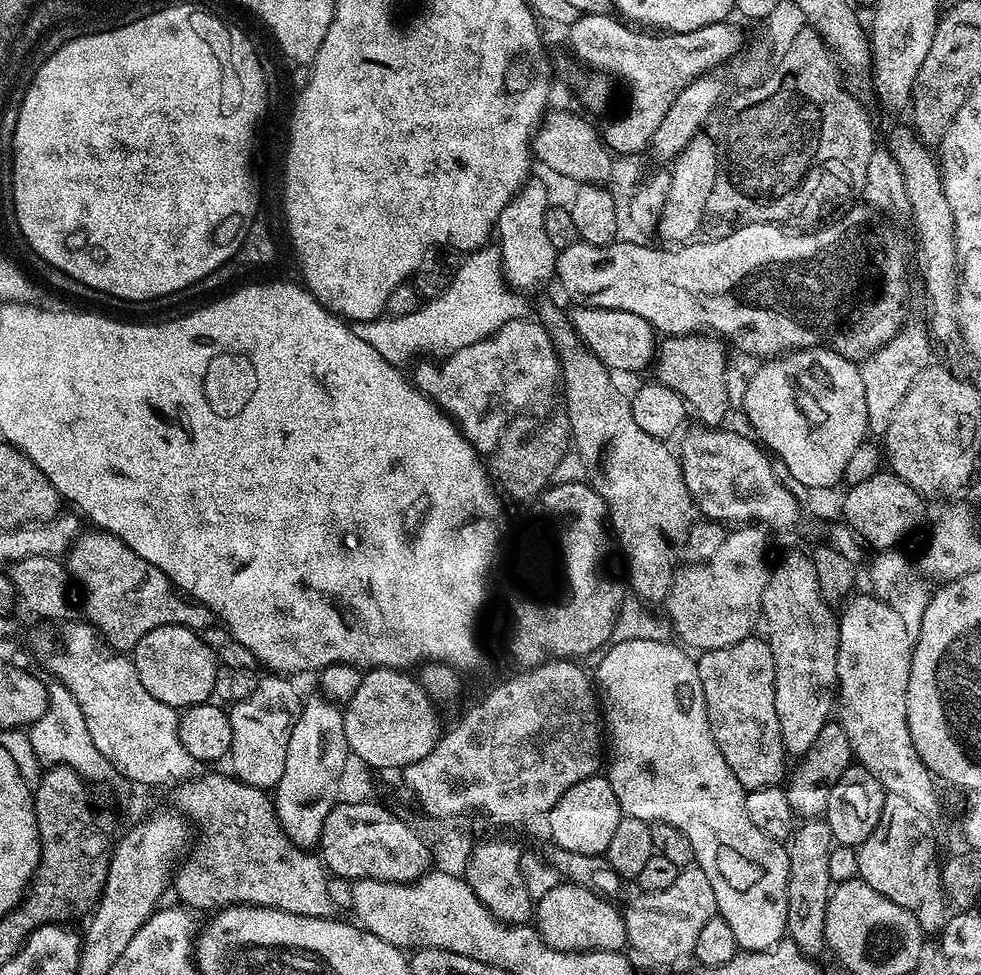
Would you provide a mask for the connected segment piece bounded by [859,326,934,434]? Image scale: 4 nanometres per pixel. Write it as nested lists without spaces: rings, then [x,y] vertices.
[[[905,326],[886,346],[882,346],[873,356],[867,356],[859,361],[862,374],[862,386],[866,389],[866,414],[868,415],[868,427],[873,433],[884,434],[891,424],[891,418],[901,402],[902,396],[910,387],[910,382],[917,377],[918,372],[933,363],[932,344],[933,337],[929,329],[911,328]]]

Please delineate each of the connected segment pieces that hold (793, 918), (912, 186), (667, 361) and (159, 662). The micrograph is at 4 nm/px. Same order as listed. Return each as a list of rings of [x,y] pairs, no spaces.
[[[808,818],[804,824],[793,831],[787,841],[788,849],[788,901],[786,902],[786,918],[788,919],[787,939],[794,941],[807,956],[819,957],[820,951],[825,951],[824,942],[824,919],[826,918],[826,906],[828,905],[828,895],[834,887],[830,878],[830,850],[834,846],[830,826],[828,821],[823,818]]]
[[[911,127],[896,128],[889,134],[886,146],[894,154],[906,182],[907,211],[912,212],[912,224],[916,227],[918,260],[924,263],[924,288],[932,299],[932,324],[930,332],[937,341],[948,344],[957,339],[956,294],[958,291],[958,265],[956,263],[956,235],[954,214],[944,190],[944,178],[937,159],[928,154],[928,147]]]
[[[697,334],[694,336],[664,336],[659,341],[654,357],[654,369],[656,368],[655,383],[666,386],[674,390],[684,400],[689,409],[696,411],[696,416],[701,425],[707,422],[720,420],[720,416],[725,416],[730,411],[728,388],[728,360],[724,357],[725,345],[717,337],[711,334]]]
[[[171,624],[150,630],[146,638],[136,643],[134,663],[138,678],[142,678],[142,686],[146,686],[146,690],[150,690],[158,702],[166,702],[171,708],[193,708],[195,704],[207,704],[213,699],[218,661],[203,635],[191,628]]]

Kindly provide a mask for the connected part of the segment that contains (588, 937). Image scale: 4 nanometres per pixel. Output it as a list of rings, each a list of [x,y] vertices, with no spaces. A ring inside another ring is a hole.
[[[561,882],[534,904],[534,927],[540,937],[550,946],[563,952],[618,952],[628,944],[628,935],[621,909],[615,908],[611,899],[582,890],[582,886]]]

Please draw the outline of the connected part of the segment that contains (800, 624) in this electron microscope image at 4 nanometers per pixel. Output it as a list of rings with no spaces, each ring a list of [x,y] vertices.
[[[792,552],[789,556],[784,556],[780,561],[771,565],[768,581],[766,582],[766,590],[764,591],[764,602],[762,605],[762,624],[768,627],[766,639],[770,650],[774,654],[774,682],[776,689],[774,690],[774,710],[778,710],[778,726],[782,742],[784,743],[784,751],[789,757],[799,758],[804,752],[810,748],[814,742],[814,738],[818,738],[818,730],[822,730],[824,724],[829,723],[828,707],[834,704],[834,685],[836,682],[836,655],[838,654],[838,642],[840,641],[840,626],[838,616],[835,611],[831,612],[829,601],[825,600],[824,595],[820,593],[818,586],[818,574],[814,574],[814,562],[811,555],[804,554],[799,556],[798,553]]]

